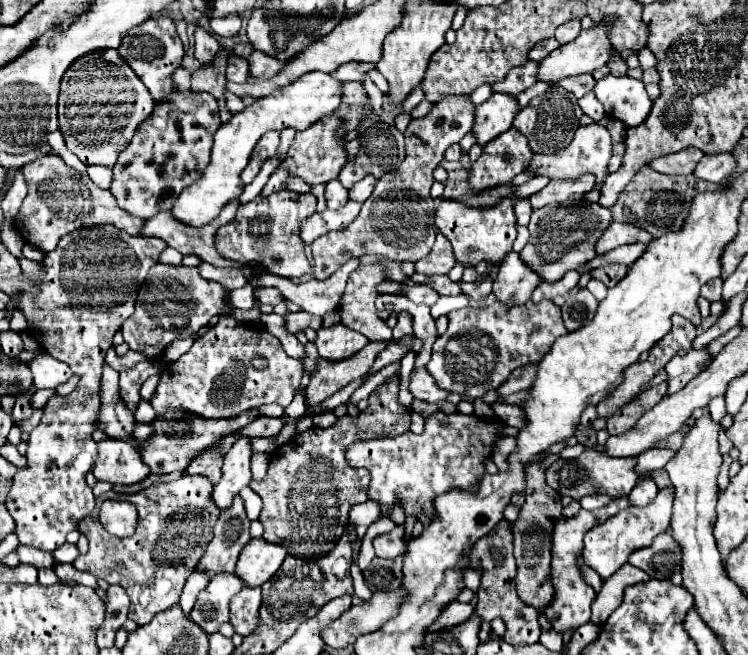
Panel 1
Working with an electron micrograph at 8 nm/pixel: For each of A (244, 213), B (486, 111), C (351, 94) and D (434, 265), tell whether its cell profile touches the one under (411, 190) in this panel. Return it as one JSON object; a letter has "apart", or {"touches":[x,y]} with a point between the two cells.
{"A":{"touches":[309,260]},"B":{"touches":[474,118]},"C":"apart","D":{"touches":[430,249]}}

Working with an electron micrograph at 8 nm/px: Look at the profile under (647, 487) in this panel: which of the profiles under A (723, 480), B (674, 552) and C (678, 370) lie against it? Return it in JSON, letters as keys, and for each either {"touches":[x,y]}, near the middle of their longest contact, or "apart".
{"A":"apart","B":"apart","C":"apart"}

